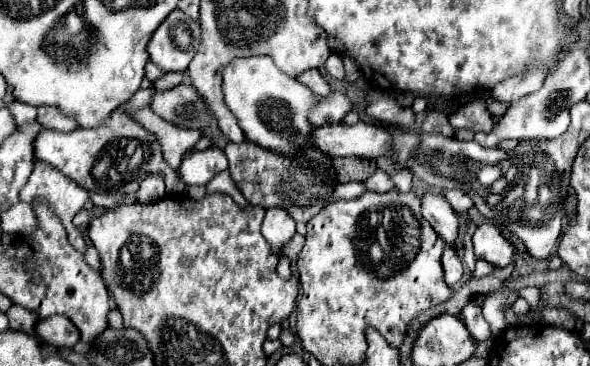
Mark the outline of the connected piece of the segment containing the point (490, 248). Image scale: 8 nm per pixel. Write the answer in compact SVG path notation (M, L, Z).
M483 223L473 233L473 249L477 259L485 259L495 269L505 269L513 263L513 245L491 223Z

